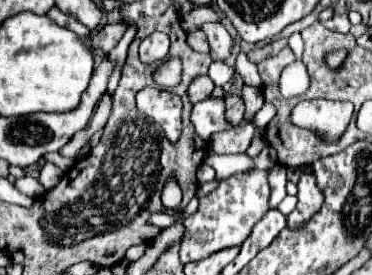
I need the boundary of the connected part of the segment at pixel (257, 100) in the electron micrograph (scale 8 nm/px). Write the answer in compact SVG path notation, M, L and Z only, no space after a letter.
M242 85L242 99L244 99L244 105L246 105L246 121L264 105L264 99L262 99L262 93L258 87L252 87L252 85Z

